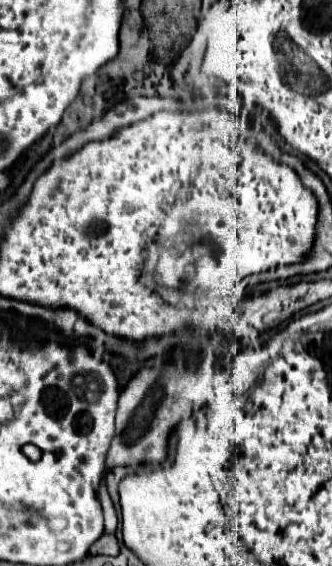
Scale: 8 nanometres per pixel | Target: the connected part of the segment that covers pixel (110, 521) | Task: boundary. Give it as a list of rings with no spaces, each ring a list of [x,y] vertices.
[[[100,481],[100,487],[98,489],[100,495],[100,503],[102,505],[104,513],[105,530],[109,533],[115,533],[116,525],[118,524],[118,518],[114,509],[112,500],[110,499],[107,489],[104,489],[104,481]]]

